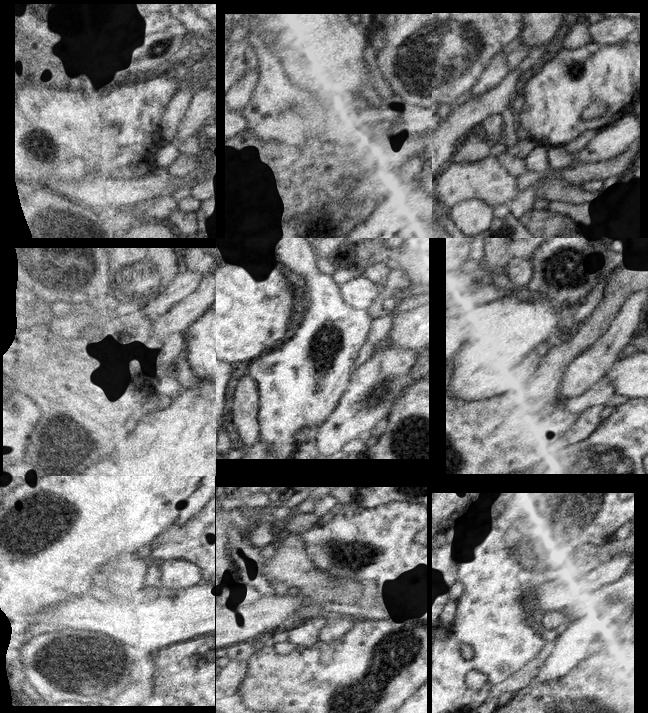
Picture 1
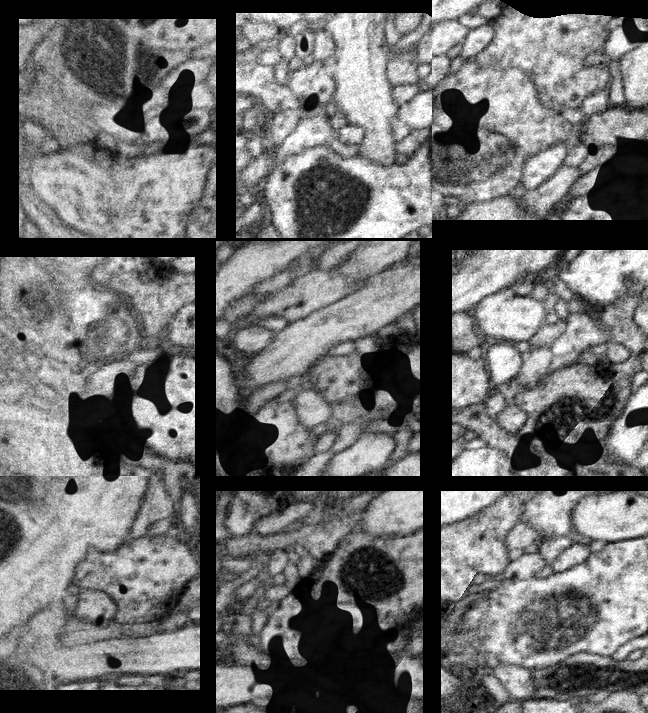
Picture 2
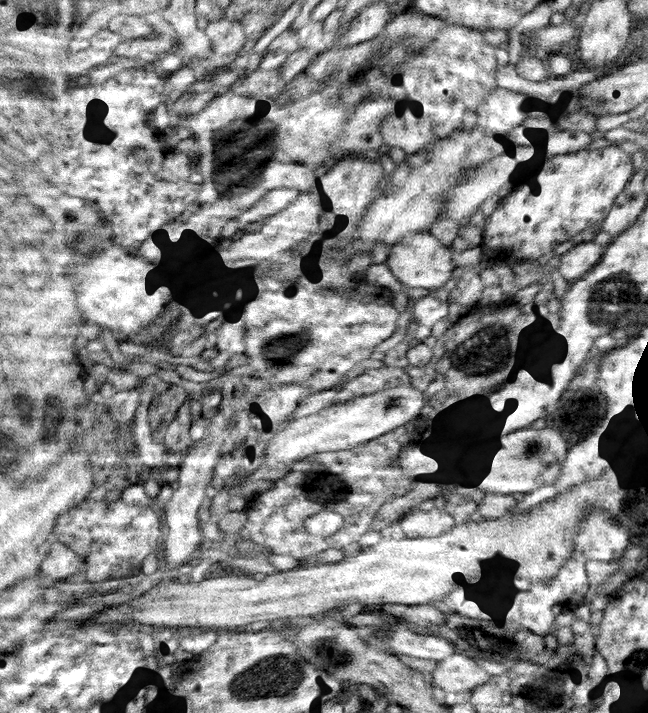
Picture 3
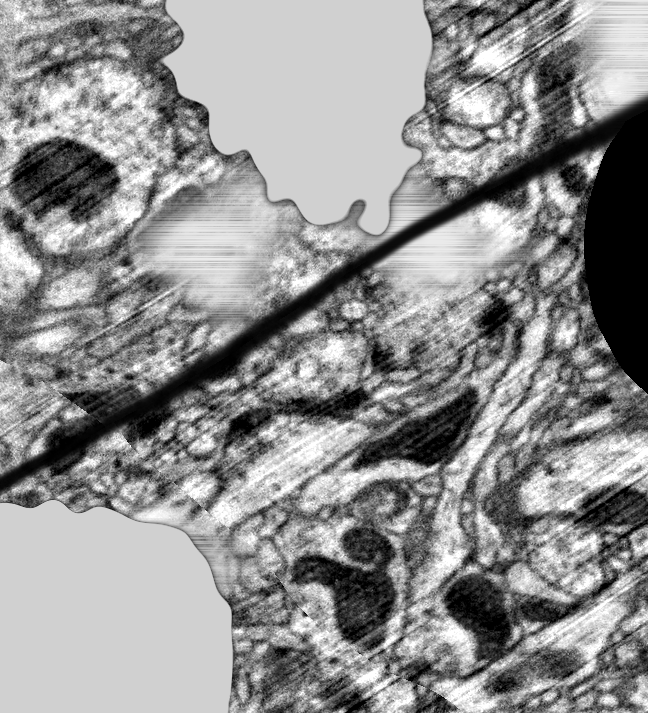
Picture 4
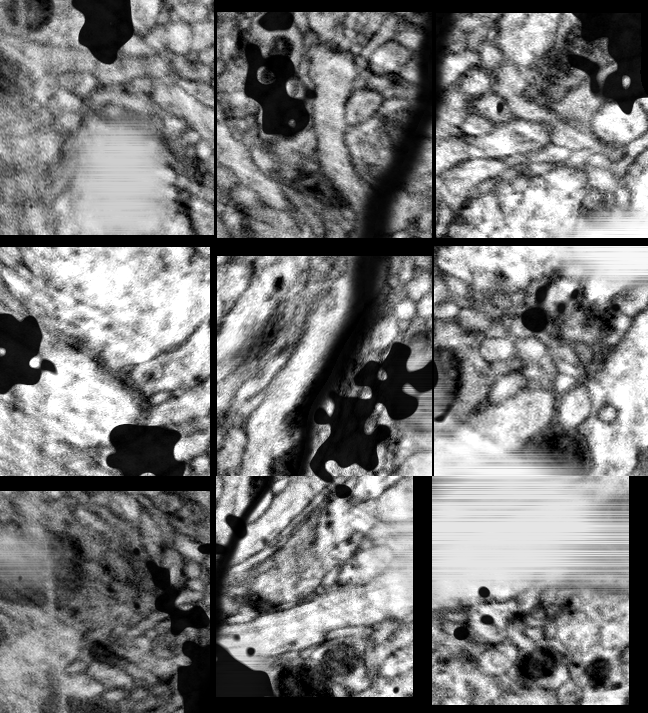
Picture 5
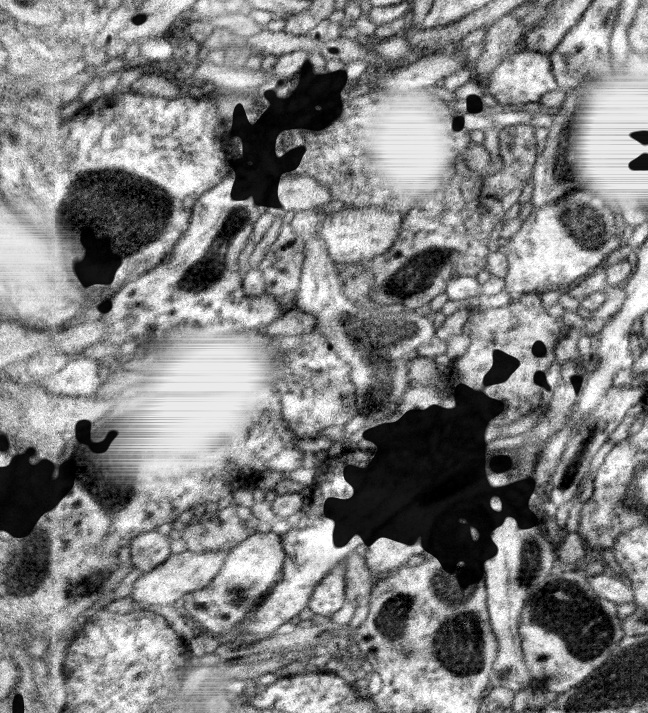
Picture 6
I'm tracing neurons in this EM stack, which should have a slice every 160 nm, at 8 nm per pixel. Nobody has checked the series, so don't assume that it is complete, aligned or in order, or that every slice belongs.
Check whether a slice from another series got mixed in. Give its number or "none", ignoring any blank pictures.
none

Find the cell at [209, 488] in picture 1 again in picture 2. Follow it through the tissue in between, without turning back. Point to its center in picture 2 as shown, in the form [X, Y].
[157, 506]

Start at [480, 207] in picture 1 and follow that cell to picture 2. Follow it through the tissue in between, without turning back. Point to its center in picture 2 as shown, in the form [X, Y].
[505, 362]

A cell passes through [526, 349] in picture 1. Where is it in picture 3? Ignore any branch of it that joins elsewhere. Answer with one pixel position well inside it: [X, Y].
[351, 422]

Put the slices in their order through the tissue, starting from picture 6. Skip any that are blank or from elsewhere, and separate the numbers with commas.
6, 4, 5, 3, 2, 1

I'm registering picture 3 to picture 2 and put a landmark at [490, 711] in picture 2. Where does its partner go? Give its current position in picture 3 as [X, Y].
[427, 664]

